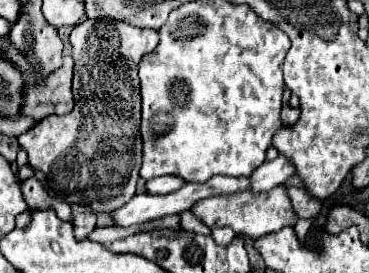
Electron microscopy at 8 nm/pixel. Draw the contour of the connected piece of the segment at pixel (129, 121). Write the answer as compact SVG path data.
M86 19L72 29L70 43L74 57L74 109L68 115L50 115L38 121L30 131L20 135L20 147L28 153L28 165L46 175L54 197L68 205L82 205L94 213L112 213L126 205L136 193L142 161L138 61L142 55L154 51L158 45L158 33L116 23L112 19Z

